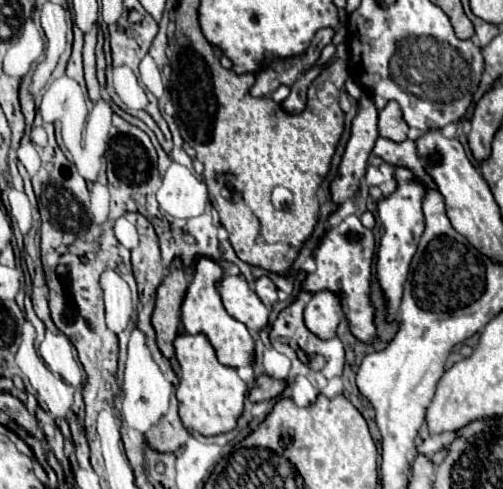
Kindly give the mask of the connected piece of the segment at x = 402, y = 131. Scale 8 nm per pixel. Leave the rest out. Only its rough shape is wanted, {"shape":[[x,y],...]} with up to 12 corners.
{"shape":[[395,101],[379,111],[379,135],[403,141],[407,123]]}

